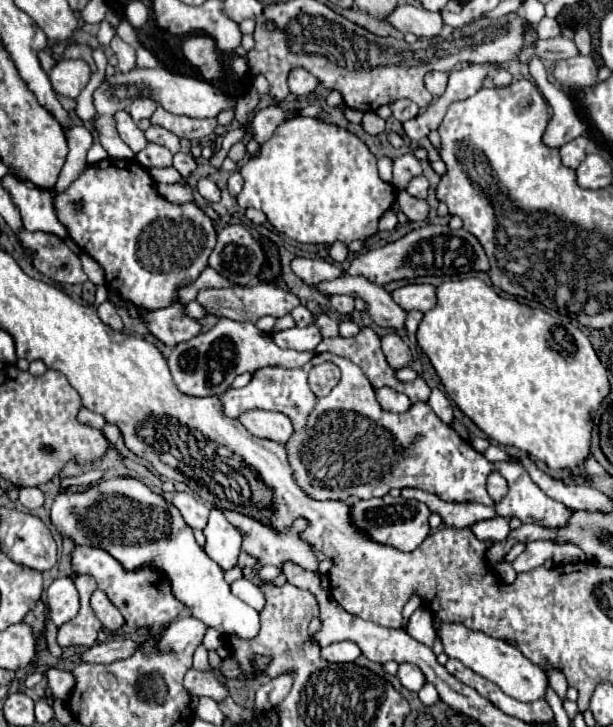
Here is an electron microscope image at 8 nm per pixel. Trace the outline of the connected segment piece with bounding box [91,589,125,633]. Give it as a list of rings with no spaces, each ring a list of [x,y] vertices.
[[[97,589],[97,591],[93,593],[93,597],[91,597],[91,607],[93,607],[95,615],[99,617],[99,621],[101,621],[101,625],[103,625],[105,631],[115,633],[115,631],[119,631],[119,629],[123,627],[123,623],[125,623],[123,615],[121,615],[119,609],[105,597],[103,591]]]

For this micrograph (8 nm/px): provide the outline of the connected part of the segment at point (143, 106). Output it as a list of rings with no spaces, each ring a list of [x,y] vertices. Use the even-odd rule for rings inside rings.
[[[139,97],[139,99],[135,99],[135,101],[131,103],[129,115],[133,117],[133,121],[139,121],[139,119],[143,119],[143,117],[149,119],[149,117],[155,113],[155,109],[157,109],[157,103],[155,103],[151,97]]]

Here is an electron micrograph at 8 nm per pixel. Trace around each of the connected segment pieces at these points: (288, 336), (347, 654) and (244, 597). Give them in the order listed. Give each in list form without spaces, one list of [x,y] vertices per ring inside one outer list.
[[[317,325],[309,327],[293,327],[287,331],[281,331],[271,337],[281,349],[295,349],[295,351],[313,351],[321,343],[321,331]]]
[[[341,641],[337,645],[329,645],[321,651],[321,657],[331,663],[353,663],[361,655],[359,647],[351,641]]]
[[[237,579],[235,583],[231,583],[231,591],[235,597],[239,597],[243,603],[253,607],[255,611],[261,611],[265,607],[265,595],[261,593],[259,585],[255,585],[247,579]]]

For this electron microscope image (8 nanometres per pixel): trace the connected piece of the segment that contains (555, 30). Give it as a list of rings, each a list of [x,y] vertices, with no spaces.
[[[543,17],[537,25],[537,33],[539,33],[539,37],[557,37],[561,33],[561,29],[559,29],[559,23],[555,19]]]

